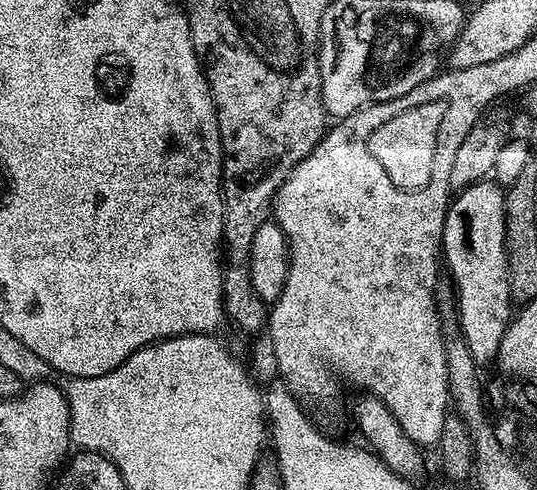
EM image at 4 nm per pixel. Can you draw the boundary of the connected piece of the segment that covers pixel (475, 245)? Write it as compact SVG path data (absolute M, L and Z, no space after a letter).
M493 178L460 189L452 197L443 226L443 264L453 275L455 310L461 318L459 334L478 366L496 361L511 319L509 303L515 300L505 245L505 196L506 189L500 188Z

